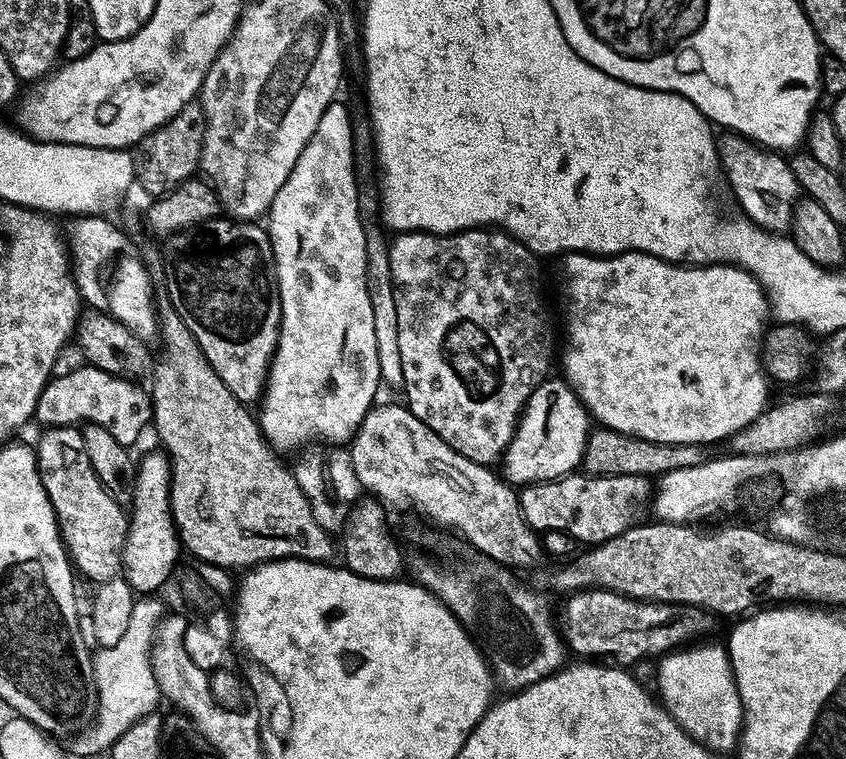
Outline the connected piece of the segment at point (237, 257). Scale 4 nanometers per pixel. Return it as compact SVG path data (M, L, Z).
M217 218L207 221L191 231L173 235L165 244L168 245L164 248L164 256L172 263L165 266L164 272L168 275L169 297L167 296L167 299L170 301L173 310L180 315L182 322L186 322L190 334L194 334L202 354L206 354L210 366L214 366L218 378L222 378L222 382L226 382L226 386L230 386L230 394L234 394L234 398L238 398L246 405L255 405L255 400L257 403L263 397L268 383L268 372L272 368L272 360L276 356L276 347L280 341L280 323L282 322L280 279L276 277L276 255L274 254L272 238L268 235L267 227L256 222L241 222L235 218Z

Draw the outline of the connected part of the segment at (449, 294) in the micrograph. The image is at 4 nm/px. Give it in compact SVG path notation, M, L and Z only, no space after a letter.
M471 228L468 232L455 232L449 236L435 236L433 232L401 232L390 244L390 270L392 284L396 288L398 306L398 346L402 350L402 374L404 375L403 395L408 395L406 407L425 423L426 426L472 462L496 466L504 459L504 453L516 436L520 418L530 398L549 379L552 355L556 352L556 332L552 329L552 316L544 301L544 272L540 269L541 257L531 252L515 236L503 230Z

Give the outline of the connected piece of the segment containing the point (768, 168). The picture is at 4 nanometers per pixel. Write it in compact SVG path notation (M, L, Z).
M735 134L725 135L725 140L721 139L718 144L718 164L728 175L728 184L732 187L732 192L736 195L736 200L740 203L740 208L745 217L757 224L764 231L773 234L788 234L793 231L796 206L802 199L802 191L798 178L791 173L789 161L783 155L775 154L770 150L765 150L759 144L744 139L743 136Z

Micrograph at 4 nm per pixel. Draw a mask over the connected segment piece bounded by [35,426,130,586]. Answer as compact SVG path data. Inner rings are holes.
M79 427L50 428L43 434L40 448L35 449L36 458L40 461L40 477L56 511L64 547L68 550L75 571L83 579L85 576L93 580L96 586L117 579L124 567L129 517L106 490L106 486L102 486L94 466L90 466L90 458L84 453L84 433Z

